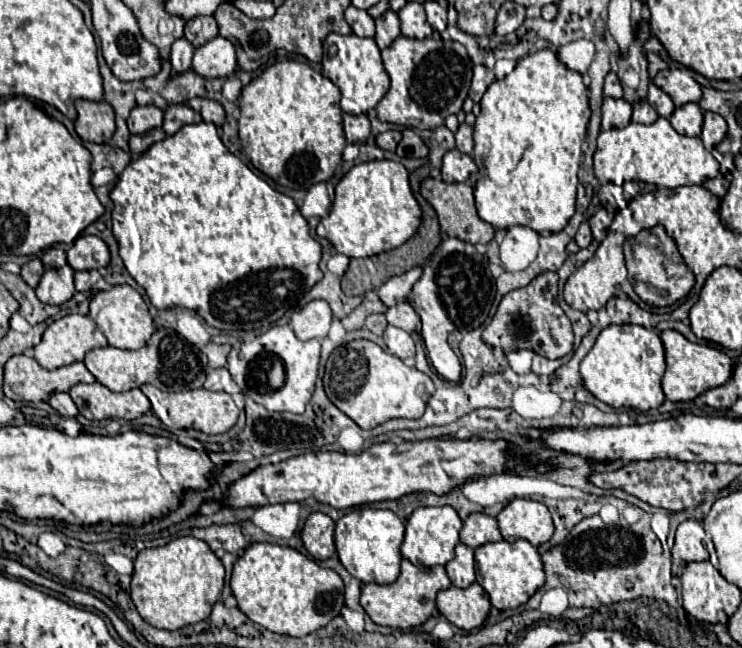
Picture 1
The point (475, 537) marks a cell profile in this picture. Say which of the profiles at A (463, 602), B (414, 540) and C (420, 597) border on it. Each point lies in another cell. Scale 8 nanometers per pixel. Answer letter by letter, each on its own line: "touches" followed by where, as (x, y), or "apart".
A: apart
B: touches (460, 530)
C: apart

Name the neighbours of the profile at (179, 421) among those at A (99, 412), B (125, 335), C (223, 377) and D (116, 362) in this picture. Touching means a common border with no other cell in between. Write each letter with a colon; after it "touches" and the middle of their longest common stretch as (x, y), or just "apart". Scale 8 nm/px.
A: touches (147, 398)
B: apart
C: touches (217, 391)
D: touches (169, 390)

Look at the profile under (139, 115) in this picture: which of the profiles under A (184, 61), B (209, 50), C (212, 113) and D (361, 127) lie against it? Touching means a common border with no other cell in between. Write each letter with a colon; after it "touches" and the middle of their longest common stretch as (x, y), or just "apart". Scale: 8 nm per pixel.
A: apart
B: apart
C: apart
D: apart

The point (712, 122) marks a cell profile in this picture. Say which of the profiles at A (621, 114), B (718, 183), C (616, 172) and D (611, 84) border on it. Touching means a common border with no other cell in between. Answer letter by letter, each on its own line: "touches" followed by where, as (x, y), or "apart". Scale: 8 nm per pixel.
A: apart
B: apart
C: touches (703, 144)
D: apart

